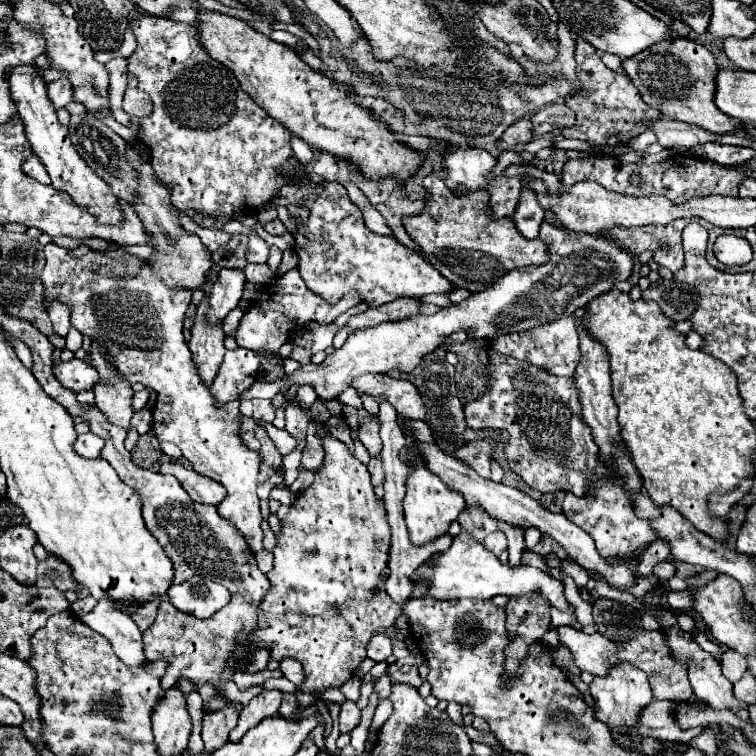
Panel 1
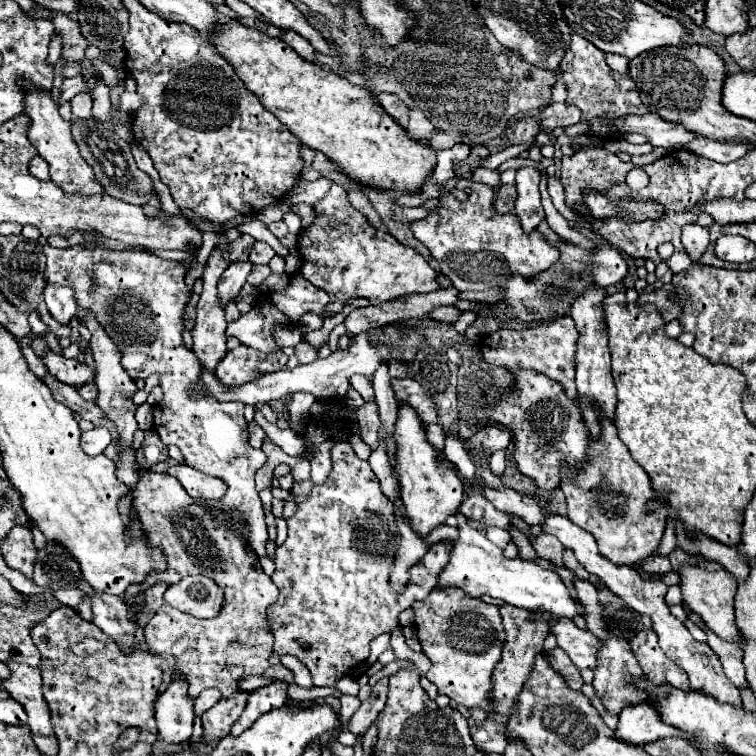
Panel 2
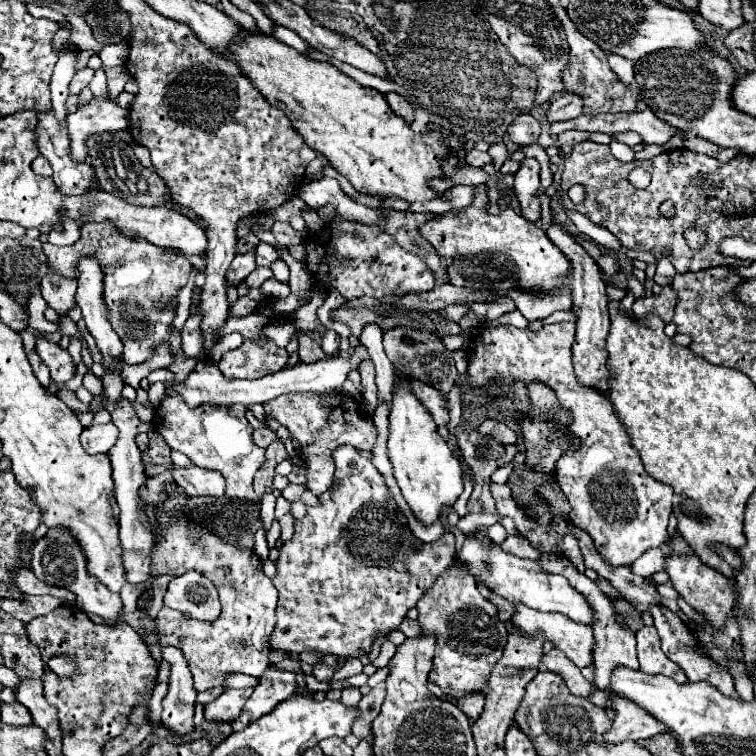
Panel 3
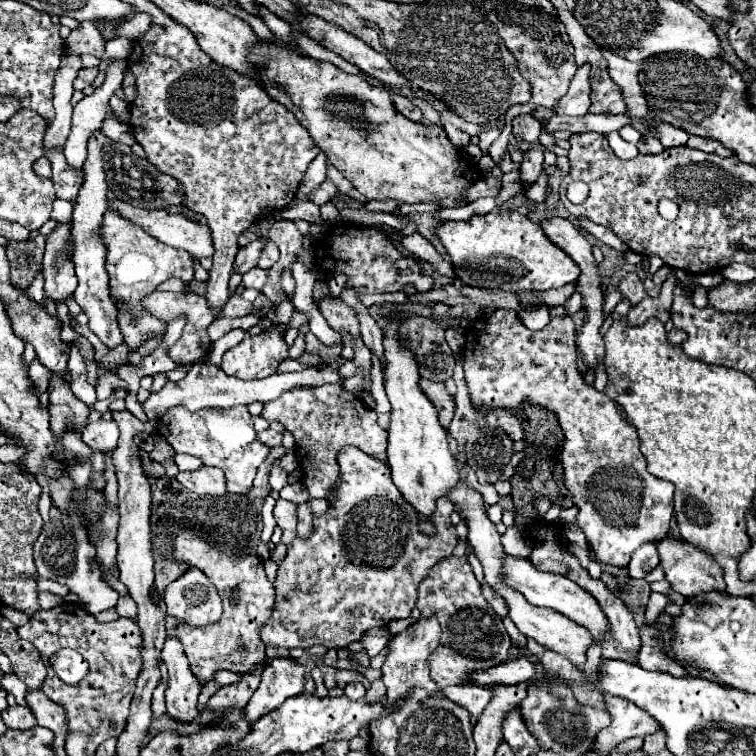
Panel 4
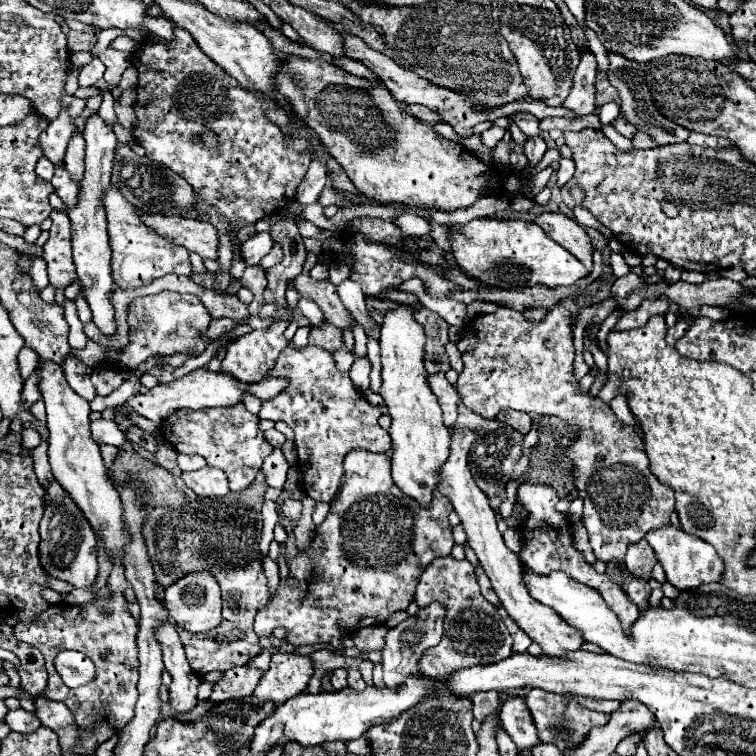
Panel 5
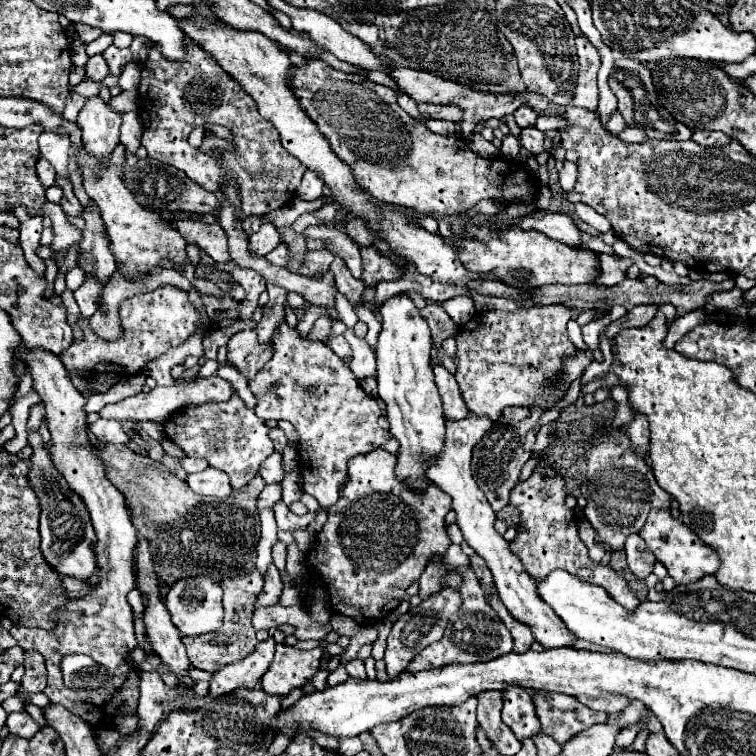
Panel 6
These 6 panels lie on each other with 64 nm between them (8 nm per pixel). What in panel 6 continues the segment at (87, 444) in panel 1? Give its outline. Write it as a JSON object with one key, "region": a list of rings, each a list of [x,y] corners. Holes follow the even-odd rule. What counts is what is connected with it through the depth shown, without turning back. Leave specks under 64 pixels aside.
{"region":[[[96,420],[90,424],[90,432],[106,444],[126,444],[130,438],[126,436],[126,432],[122,430],[122,424],[116,420]]]}

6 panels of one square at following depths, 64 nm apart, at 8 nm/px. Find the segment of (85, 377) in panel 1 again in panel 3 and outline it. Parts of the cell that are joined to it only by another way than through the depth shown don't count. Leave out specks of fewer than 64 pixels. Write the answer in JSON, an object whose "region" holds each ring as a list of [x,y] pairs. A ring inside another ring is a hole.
{"region":[[[40,334],[36,336],[36,352],[40,354],[42,362],[50,368],[50,376],[54,382],[68,382],[76,374],[76,366],[66,350],[60,346],[44,340]]]}

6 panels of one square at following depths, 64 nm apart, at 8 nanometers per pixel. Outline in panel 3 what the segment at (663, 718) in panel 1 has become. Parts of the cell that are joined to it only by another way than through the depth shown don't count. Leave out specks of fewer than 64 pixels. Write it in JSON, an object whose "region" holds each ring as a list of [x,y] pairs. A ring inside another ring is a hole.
{"region":[[[592,690],[590,692],[590,700],[596,706],[602,708],[612,708],[616,712],[616,720],[612,722],[612,728],[604,734],[606,742],[624,742],[624,740],[646,740],[652,738],[656,734],[664,734],[670,732],[670,728],[666,728],[664,724],[660,724],[650,712],[646,712],[644,708],[636,706],[632,700],[628,698],[606,698],[604,692],[600,690]]]}

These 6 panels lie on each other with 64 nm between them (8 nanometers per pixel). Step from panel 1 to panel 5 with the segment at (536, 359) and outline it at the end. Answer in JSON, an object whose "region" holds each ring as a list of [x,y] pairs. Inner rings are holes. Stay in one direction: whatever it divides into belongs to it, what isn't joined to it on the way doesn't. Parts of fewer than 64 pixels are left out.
{"region":[[[554,306],[538,326],[524,320],[522,312],[512,308],[498,308],[492,314],[478,316],[464,330],[458,350],[464,360],[464,372],[458,376],[458,392],[470,410],[488,420],[494,420],[498,412],[506,408],[528,414],[552,414],[578,430],[574,444],[566,448],[566,456],[572,458],[574,486],[578,496],[584,500],[582,524],[588,530],[590,544],[598,560],[606,564],[624,562],[630,544],[640,542],[650,530],[662,528],[670,522],[670,514],[674,512],[674,492],[650,472],[640,434],[632,426],[624,426],[612,412],[610,404],[580,390],[580,382],[576,380],[572,366],[572,316],[564,306]]]}

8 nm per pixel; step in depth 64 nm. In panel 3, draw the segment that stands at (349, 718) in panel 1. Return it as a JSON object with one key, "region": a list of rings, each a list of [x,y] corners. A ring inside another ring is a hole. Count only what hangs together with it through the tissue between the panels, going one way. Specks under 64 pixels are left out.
{"region":[[[350,688],[350,690],[342,690],[342,698],[340,702],[344,702],[344,706],[358,706],[362,694],[358,688]]]}

